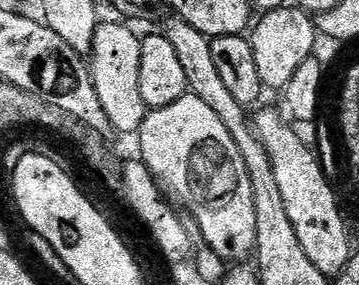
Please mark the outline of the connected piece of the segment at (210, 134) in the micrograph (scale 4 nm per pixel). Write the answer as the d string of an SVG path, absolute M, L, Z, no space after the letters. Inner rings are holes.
M192 93L180 97L180 101L172 101L172 105L155 107L142 123L142 130L137 132L138 147L142 150L141 162L149 167L150 172L159 179L161 186L169 190L185 207L192 205L191 211L198 211L198 205L216 205L224 203L226 193L234 193L228 205L246 205L244 209L222 209L212 213L198 213L196 221L200 221L200 230L205 241L225 261L246 261L251 258L256 241L256 201L252 197L252 177L248 177L248 169L244 157L240 157L240 149L236 149L236 141L232 141L232 133ZM200 181L200 185L198 185ZM198 201L198 203L194 203Z

